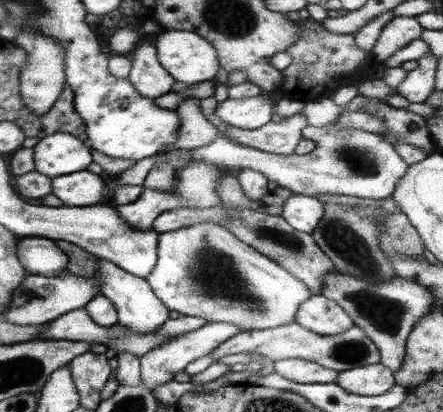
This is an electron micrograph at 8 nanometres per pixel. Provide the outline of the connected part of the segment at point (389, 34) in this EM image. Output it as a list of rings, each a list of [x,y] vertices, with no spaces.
[[[397,17],[384,27],[380,38],[376,41],[370,55],[376,63],[382,64],[396,51],[407,47],[412,41],[419,39],[425,31],[416,18]]]

